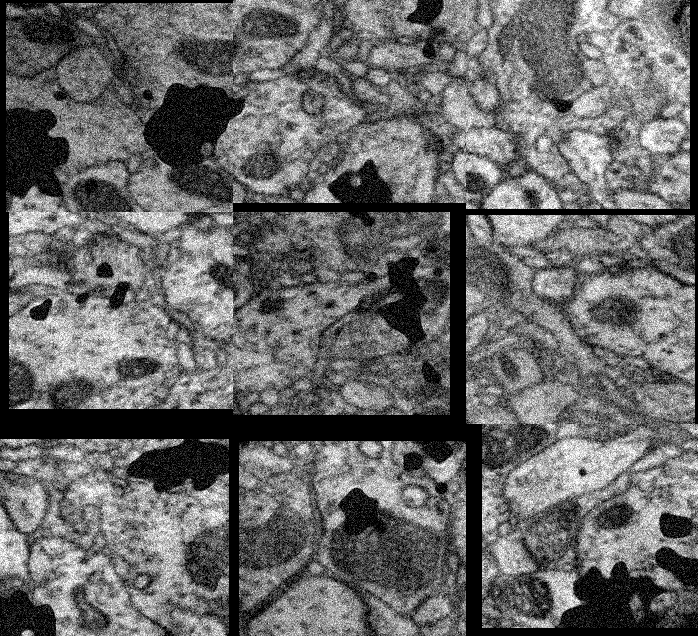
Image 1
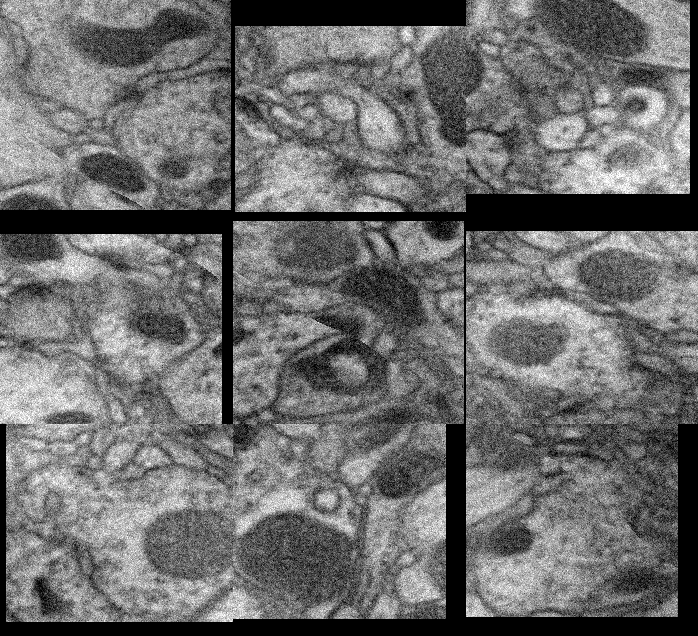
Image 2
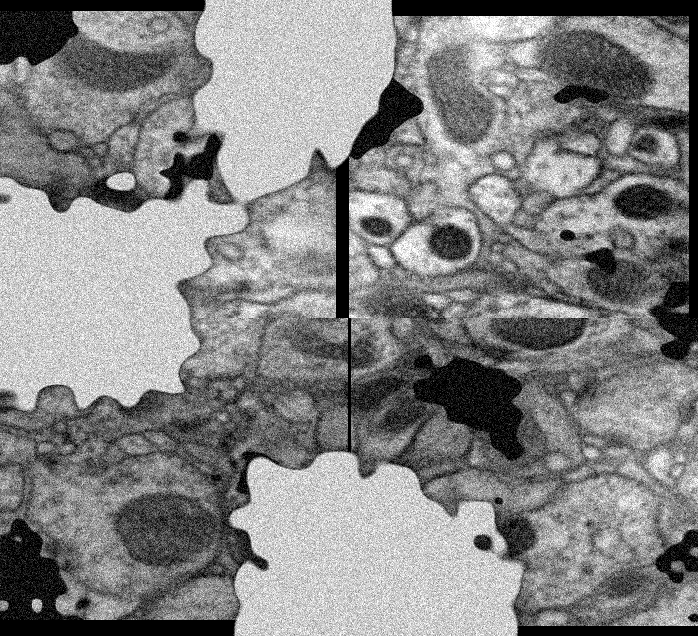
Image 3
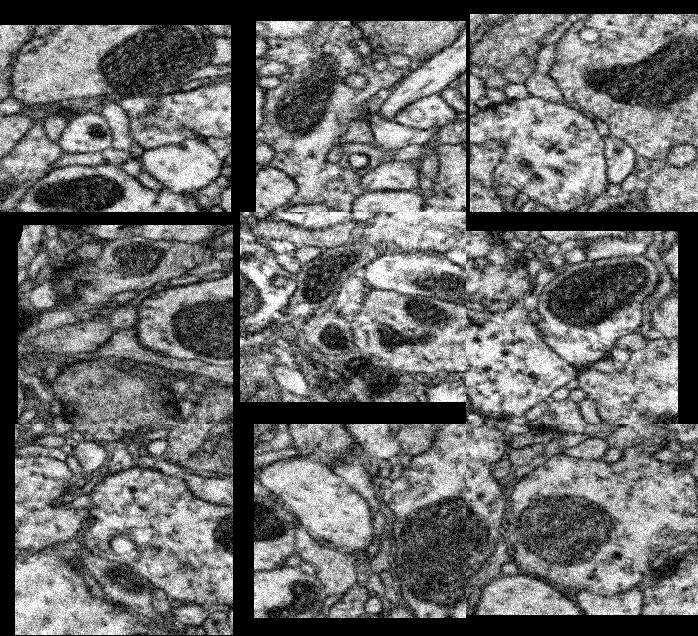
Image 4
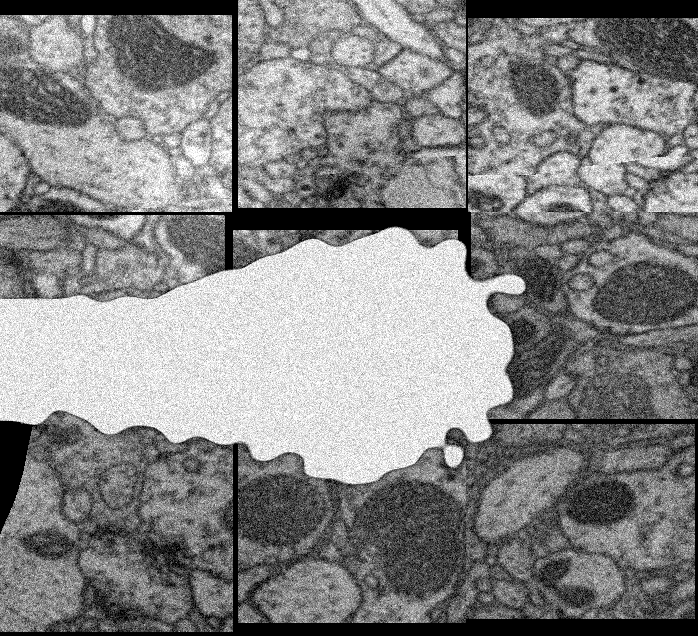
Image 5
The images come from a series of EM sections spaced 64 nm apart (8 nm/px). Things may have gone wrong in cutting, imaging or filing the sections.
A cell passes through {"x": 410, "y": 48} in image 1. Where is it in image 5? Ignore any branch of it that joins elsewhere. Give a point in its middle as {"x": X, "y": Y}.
{"x": 351, "y": 51}

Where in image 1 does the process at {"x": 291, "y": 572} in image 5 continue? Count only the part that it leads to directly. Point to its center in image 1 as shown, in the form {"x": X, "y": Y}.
{"x": 317, "y": 614}

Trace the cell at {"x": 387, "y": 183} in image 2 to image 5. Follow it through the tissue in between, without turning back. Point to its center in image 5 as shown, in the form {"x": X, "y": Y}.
{"x": 427, "y": 131}

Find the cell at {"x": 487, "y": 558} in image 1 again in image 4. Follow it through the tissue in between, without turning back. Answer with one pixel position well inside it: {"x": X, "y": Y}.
{"x": 352, "y": 606}

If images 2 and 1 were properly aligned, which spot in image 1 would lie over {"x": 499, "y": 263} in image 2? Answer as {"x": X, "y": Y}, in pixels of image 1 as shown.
{"x": 592, "y": 233}

